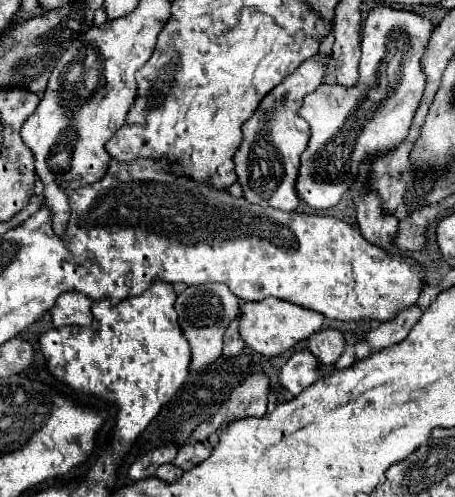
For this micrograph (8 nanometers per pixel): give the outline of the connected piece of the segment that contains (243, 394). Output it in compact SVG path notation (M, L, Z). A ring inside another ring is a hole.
M263 373L247 377L225 401L225 405L207 421L201 423L193 437L199 443L205 443L211 433L215 433L221 425L233 423L235 419L243 417L263 417L267 413L267 393L269 393L269 379Z

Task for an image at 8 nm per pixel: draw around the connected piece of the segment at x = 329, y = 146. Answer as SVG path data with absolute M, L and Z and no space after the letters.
M379 5L369 13L363 25L363 41L361 41L363 55L359 65L359 83L351 89L339 85L321 85L303 99L299 115L309 123L311 139L307 151L301 155L297 193L301 201L305 201L309 207L313 209L335 207L341 195L355 181L357 169L365 159L373 161L377 153L397 147L407 137L413 115L419 107L425 89L425 73L421 71L421 57L431 31L433 25L425 17Z

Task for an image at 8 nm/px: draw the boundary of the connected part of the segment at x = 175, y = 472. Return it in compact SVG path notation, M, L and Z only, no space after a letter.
M167 463L167 465L161 465L155 475L159 479L165 479L165 481L177 481L183 475L183 471L179 467L175 467L173 463Z

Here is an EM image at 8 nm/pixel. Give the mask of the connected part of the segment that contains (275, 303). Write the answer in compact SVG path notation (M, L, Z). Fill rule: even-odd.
M267 297L265 301L257 301L257 303L241 303L239 333L251 349L255 349L261 355L273 357L273 355L281 355L281 353L289 351L299 341L309 339L315 331L319 331L323 327L323 323L325 323L325 317L319 315L317 311L299 307L295 303L287 303L283 299Z

